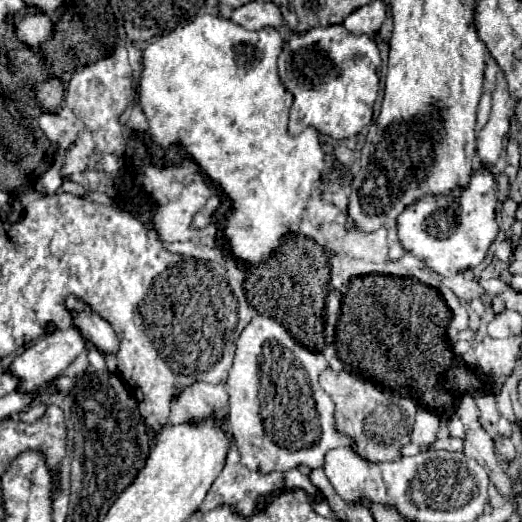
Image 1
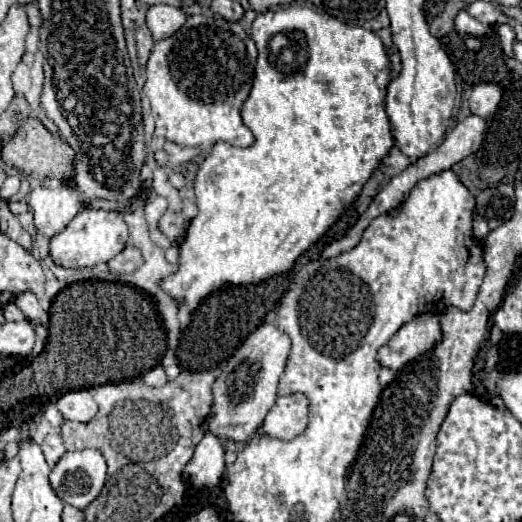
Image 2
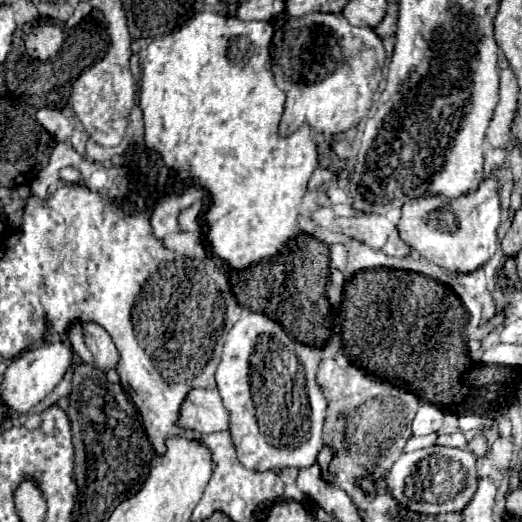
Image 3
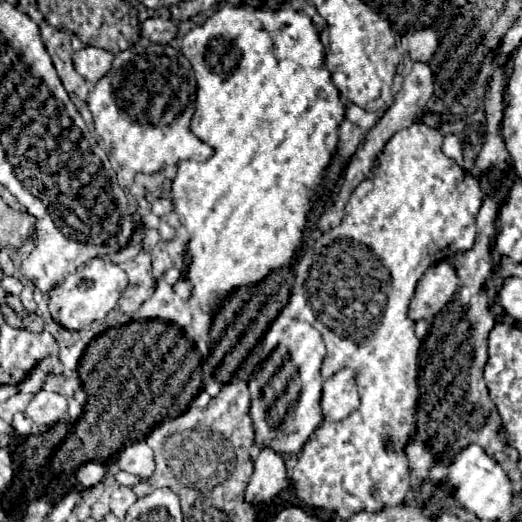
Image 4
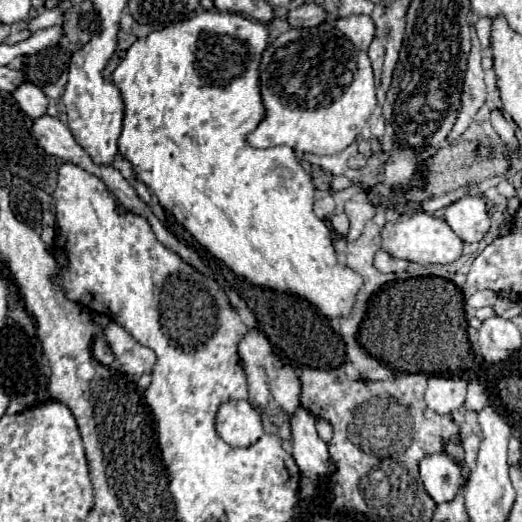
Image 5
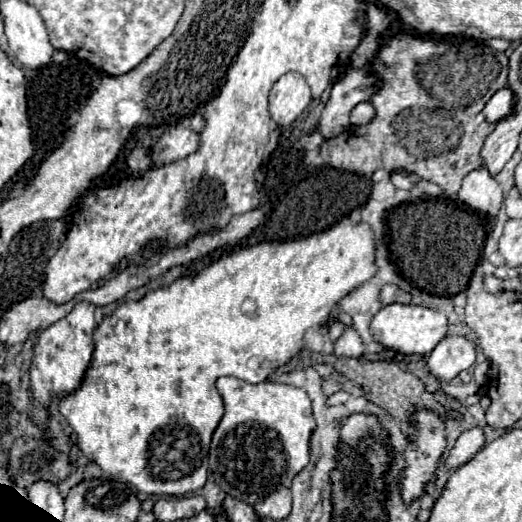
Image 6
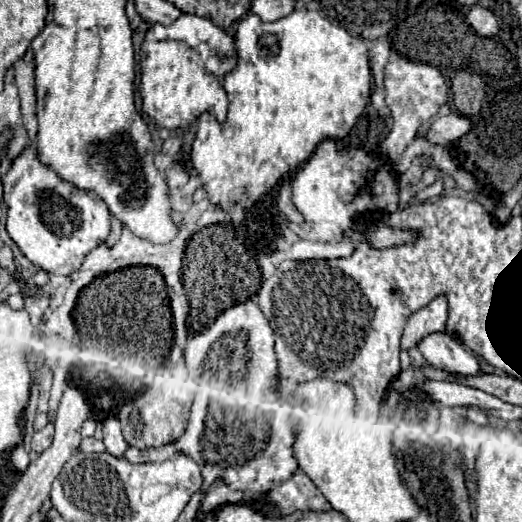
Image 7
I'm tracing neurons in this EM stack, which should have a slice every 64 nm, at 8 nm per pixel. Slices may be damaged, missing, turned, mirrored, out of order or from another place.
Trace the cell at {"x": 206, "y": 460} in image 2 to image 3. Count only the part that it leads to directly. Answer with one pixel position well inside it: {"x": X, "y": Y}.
{"x": 335, "y": 502}

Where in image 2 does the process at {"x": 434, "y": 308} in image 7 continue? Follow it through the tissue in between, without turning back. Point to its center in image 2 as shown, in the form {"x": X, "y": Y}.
{"x": 419, "y": 336}

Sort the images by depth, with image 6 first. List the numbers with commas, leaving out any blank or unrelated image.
6, 5, 2, 4, 3, 1, 7

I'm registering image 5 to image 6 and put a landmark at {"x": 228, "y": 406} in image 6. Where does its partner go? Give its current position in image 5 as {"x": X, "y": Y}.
{"x": 263, "y": 116}

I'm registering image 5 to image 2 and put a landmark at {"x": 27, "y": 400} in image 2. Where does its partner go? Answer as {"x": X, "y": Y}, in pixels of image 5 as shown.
{"x": 490, "y": 395}

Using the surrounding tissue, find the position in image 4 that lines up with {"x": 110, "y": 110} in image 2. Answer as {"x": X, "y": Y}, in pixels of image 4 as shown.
{"x": 71, "y": 164}

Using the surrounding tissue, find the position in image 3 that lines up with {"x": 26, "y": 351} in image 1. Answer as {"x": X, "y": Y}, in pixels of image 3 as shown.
{"x": 26, "y": 356}

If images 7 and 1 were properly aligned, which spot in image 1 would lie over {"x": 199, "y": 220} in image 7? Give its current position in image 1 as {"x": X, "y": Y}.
{"x": 308, "y": 228}

